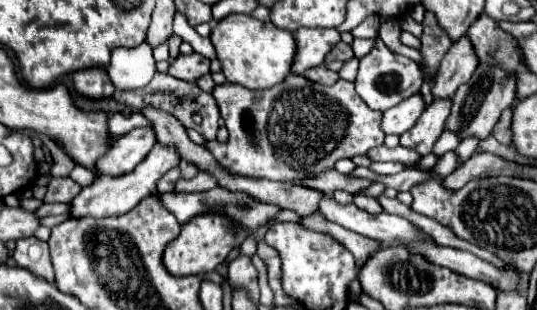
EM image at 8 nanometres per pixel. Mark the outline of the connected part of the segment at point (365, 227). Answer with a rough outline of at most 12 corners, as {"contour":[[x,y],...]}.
{"contour":[[325,197],[319,211],[355,233],[389,243],[431,239],[407,219],[371,215]]}

